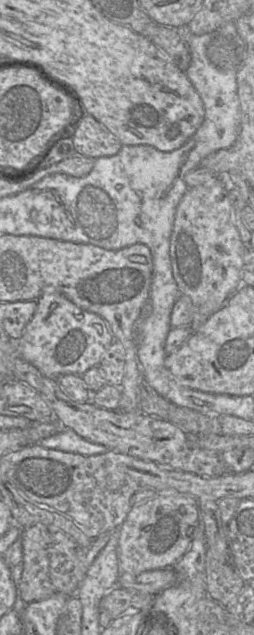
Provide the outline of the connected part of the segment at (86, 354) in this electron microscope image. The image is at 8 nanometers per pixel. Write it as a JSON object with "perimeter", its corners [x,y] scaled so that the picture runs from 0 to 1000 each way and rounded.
{"perimeter":[[[169,460],[146,471],[146,487],[102,512],[67,540],[67,551],[106,570],[134,575],[165,591],[224,597],[256,589],[323,592],[346,581],[382,578],[402,561],[449,537],[421,507],[390,496],[323,488],[228,460]]]}

